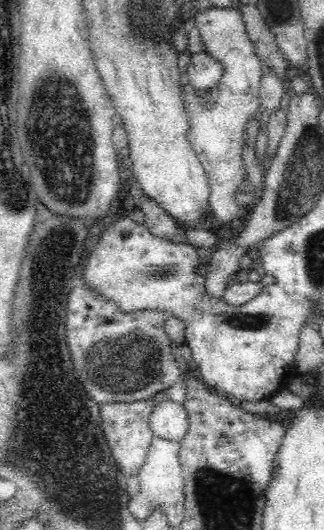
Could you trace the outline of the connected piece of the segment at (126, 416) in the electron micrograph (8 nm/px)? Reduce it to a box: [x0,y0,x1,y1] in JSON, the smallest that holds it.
[100,390,167,475]

